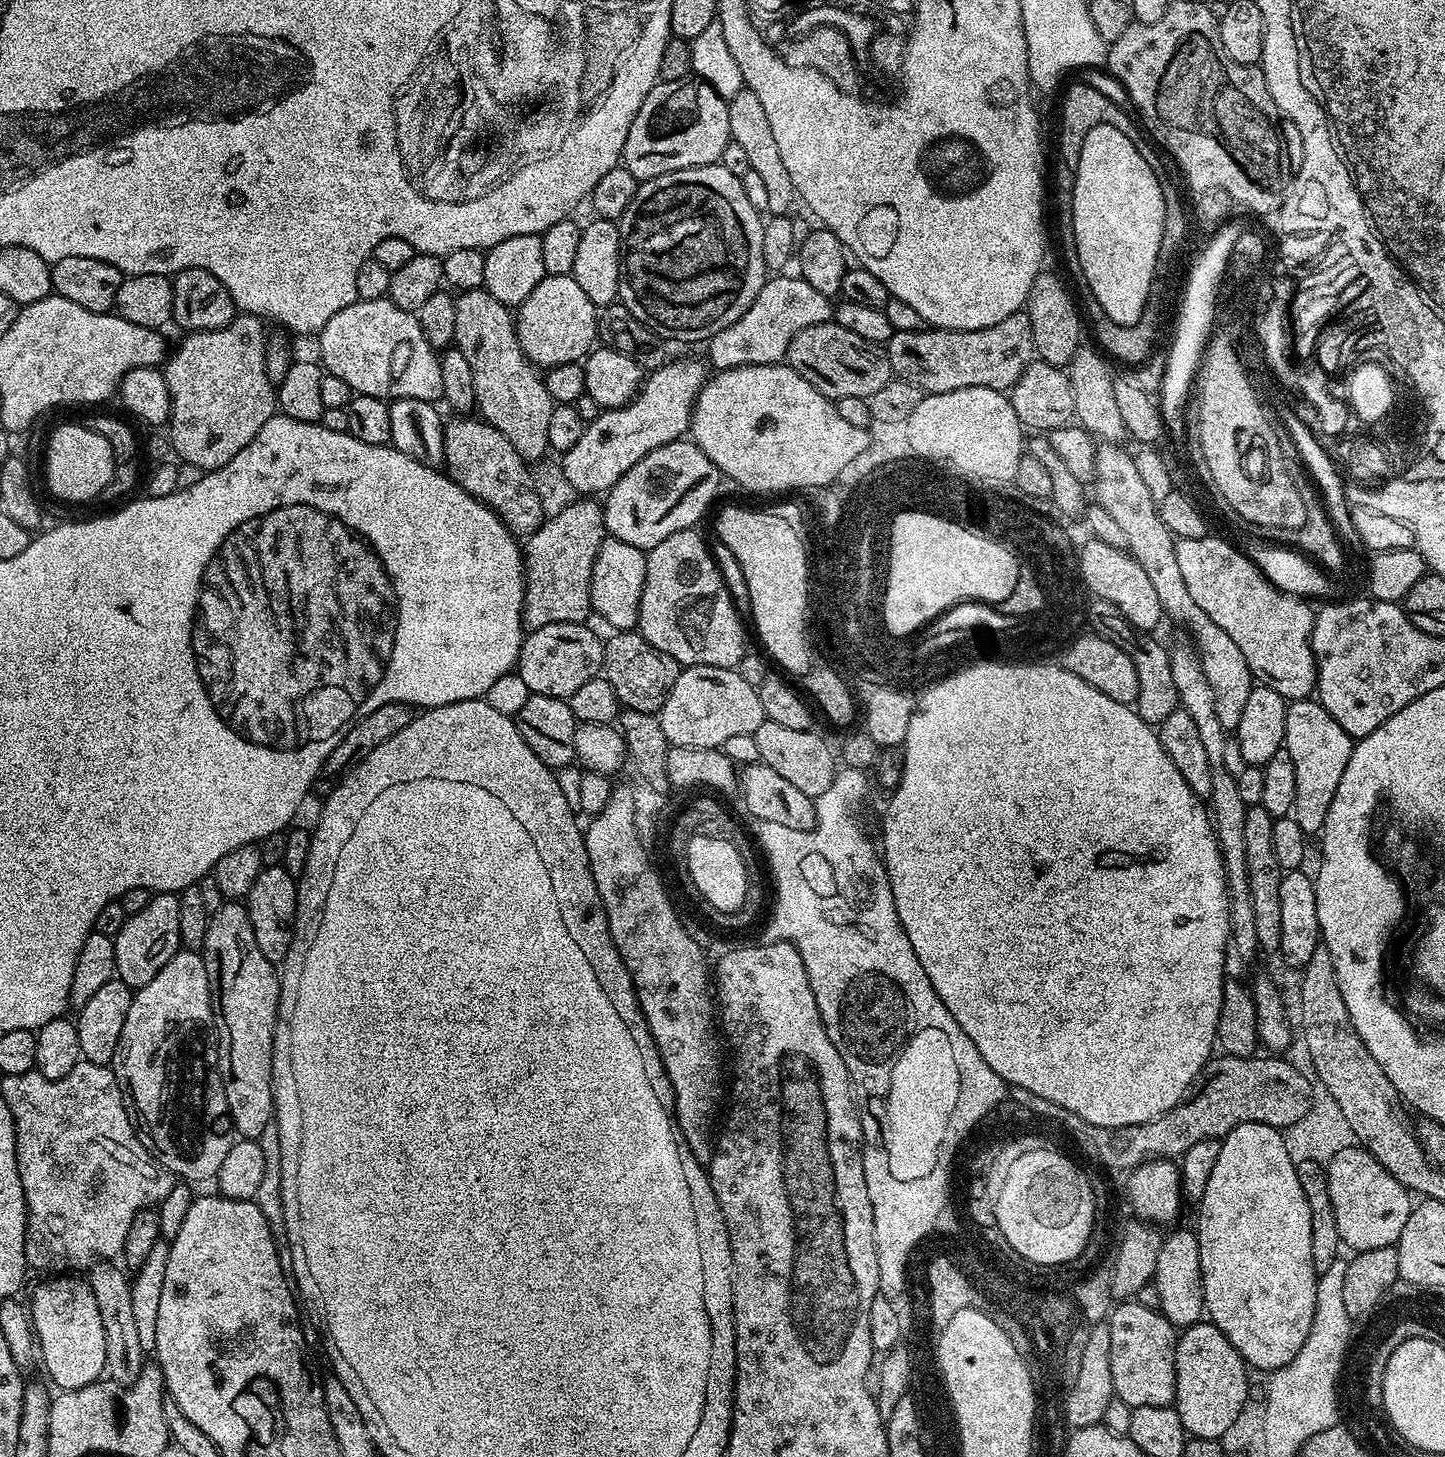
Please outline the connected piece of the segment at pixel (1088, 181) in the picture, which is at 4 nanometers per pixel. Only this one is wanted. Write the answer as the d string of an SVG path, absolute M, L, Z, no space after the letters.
M1099 124L1086 134L1082 142L1080 158L1074 166L1075 180L1072 188L1072 218L1073 236L1076 239L1079 275L1084 275L1084 280L1088 283L1088 288L1092 291L1091 299L1116 323L1136 324L1142 318L1143 308L1146 306L1148 295L1151 292L1153 280L1156 277L1156 259L1159 254L1160 246L1160 216L1164 216L1164 208L1160 208L1160 188L1156 188L1156 180L1152 177L1152 172L1148 172L1148 164L1144 164L1144 158L1138 150L1134 140L1131 140L1122 130L1118 130L1109 124Z

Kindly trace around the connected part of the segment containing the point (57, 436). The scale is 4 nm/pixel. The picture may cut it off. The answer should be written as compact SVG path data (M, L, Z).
M87 423L60 424L52 432L48 440L48 449L44 452L44 476L48 479L48 488L60 500L69 500L72 504L80 504L83 500L96 500L100 491L110 482L118 461L114 458L114 450L110 450L106 438L102 434L94 434Z

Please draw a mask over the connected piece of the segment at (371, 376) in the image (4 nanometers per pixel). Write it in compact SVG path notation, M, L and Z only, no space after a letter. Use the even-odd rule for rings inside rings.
M361 300L346 306L346 310L338 310L330 322L318 333L320 339L319 363L323 371L329 376L342 378L352 388L353 393L361 396L373 396L379 400L401 400L402 398L418 398L429 402L436 402L444 395L442 390L441 357L437 349L432 348L426 340L419 318L416 314L394 306L392 301Z

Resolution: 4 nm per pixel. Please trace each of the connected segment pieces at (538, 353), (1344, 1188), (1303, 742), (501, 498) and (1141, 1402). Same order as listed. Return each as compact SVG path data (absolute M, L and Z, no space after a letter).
M545 275L544 280L534 286L530 298L518 305L514 316L516 337L525 358L540 370L583 361L597 343L596 312L597 304L586 298L582 286L574 282L572 275Z
M1353 1146L1338 1150L1326 1164L1330 1203L1334 1206L1334 1222L1338 1224L1340 1243L1353 1253L1393 1247L1400 1241L1402 1226L1410 1218L1413 1197L1407 1188L1374 1159L1365 1148Z
M1319 699L1293 700L1288 704L1284 748L1290 754L1290 759L1294 761L1294 778L1300 786L1298 790L1294 790L1294 806L1290 815L1293 820L1298 822L1298 826L1302 826L1305 834L1323 833L1326 814L1330 814L1330 802L1334 802L1338 782L1346 770L1346 762L1350 762L1353 747L1354 737L1346 734L1346 730L1342 730L1342 726L1338 726L1338 722L1334 722L1334 718L1330 718L1327 710L1320 705Z
M460 414L444 426L443 467L455 484L461 484L476 500L495 508L500 520L517 538L527 538L539 530L546 519L544 504L536 493L536 480L532 477L529 461L514 450L510 438L482 418Z
M1143 1302L1134 1303L1117 1303L1107 1318L1115 1399L1126 1402L1131 1409L1172 1404L1176 1398L1177 1329L1157 1309L1147 1309Z

